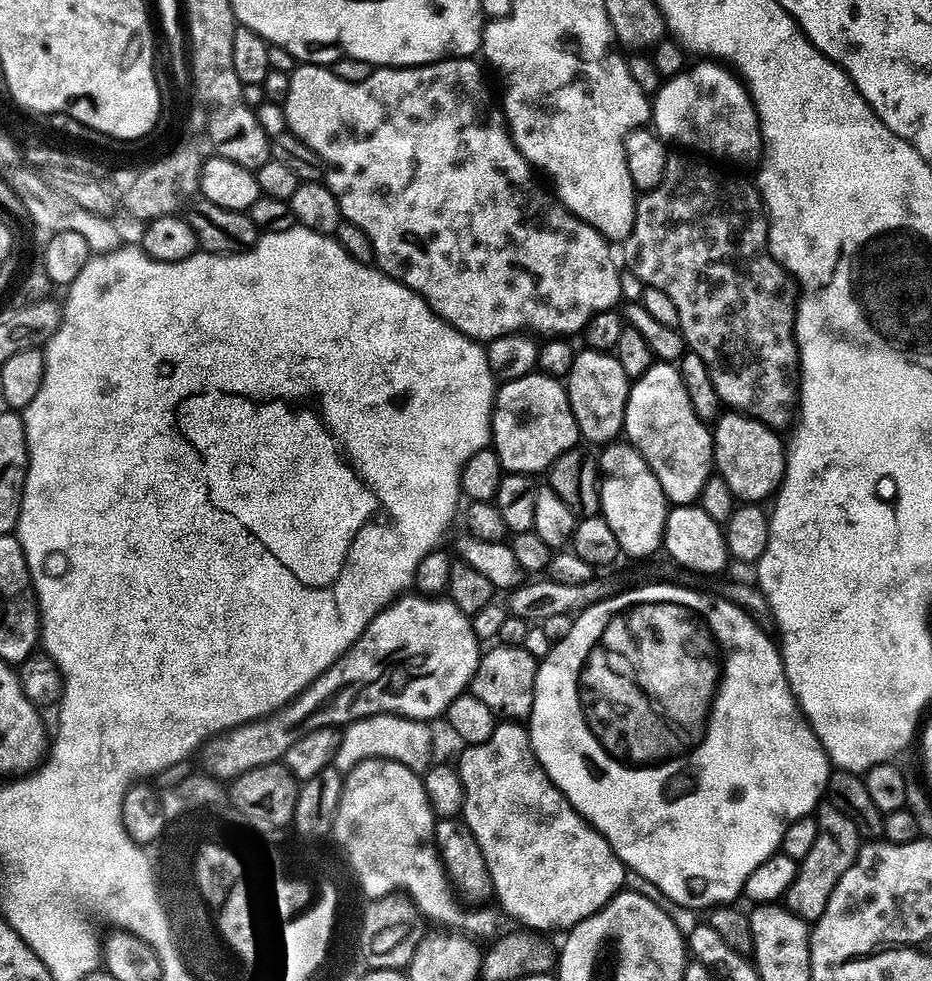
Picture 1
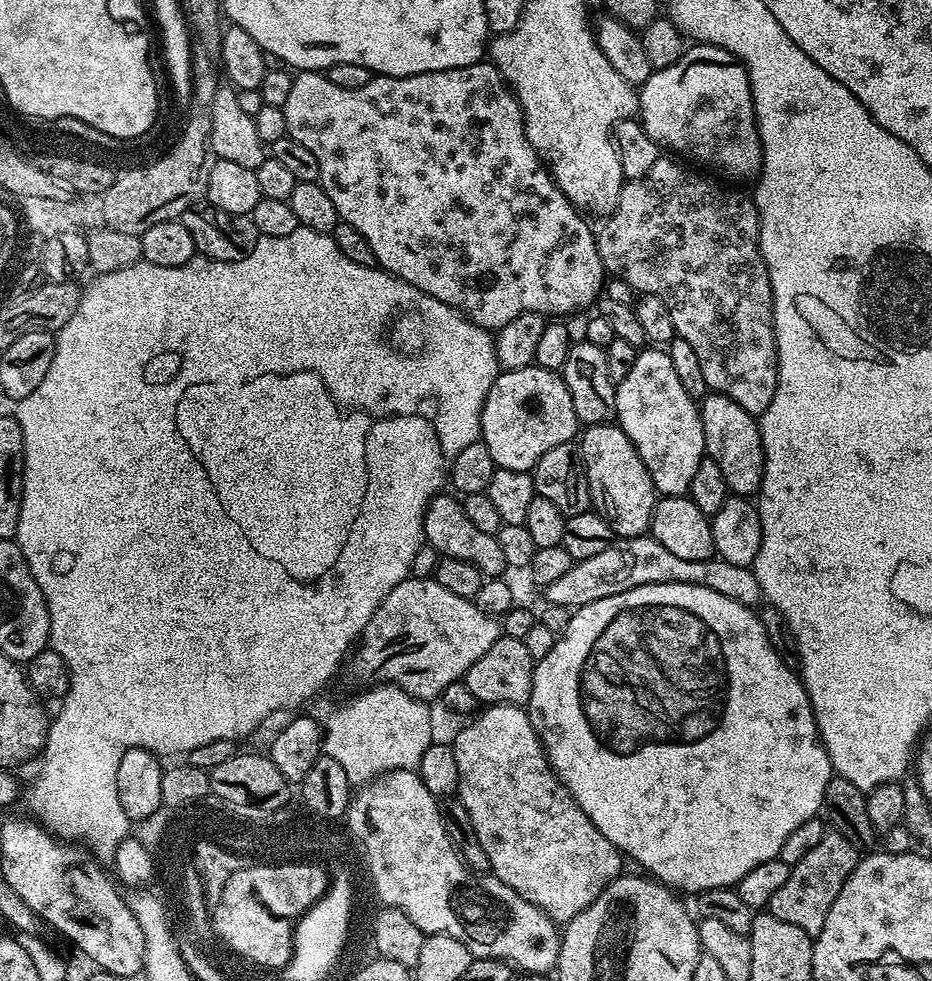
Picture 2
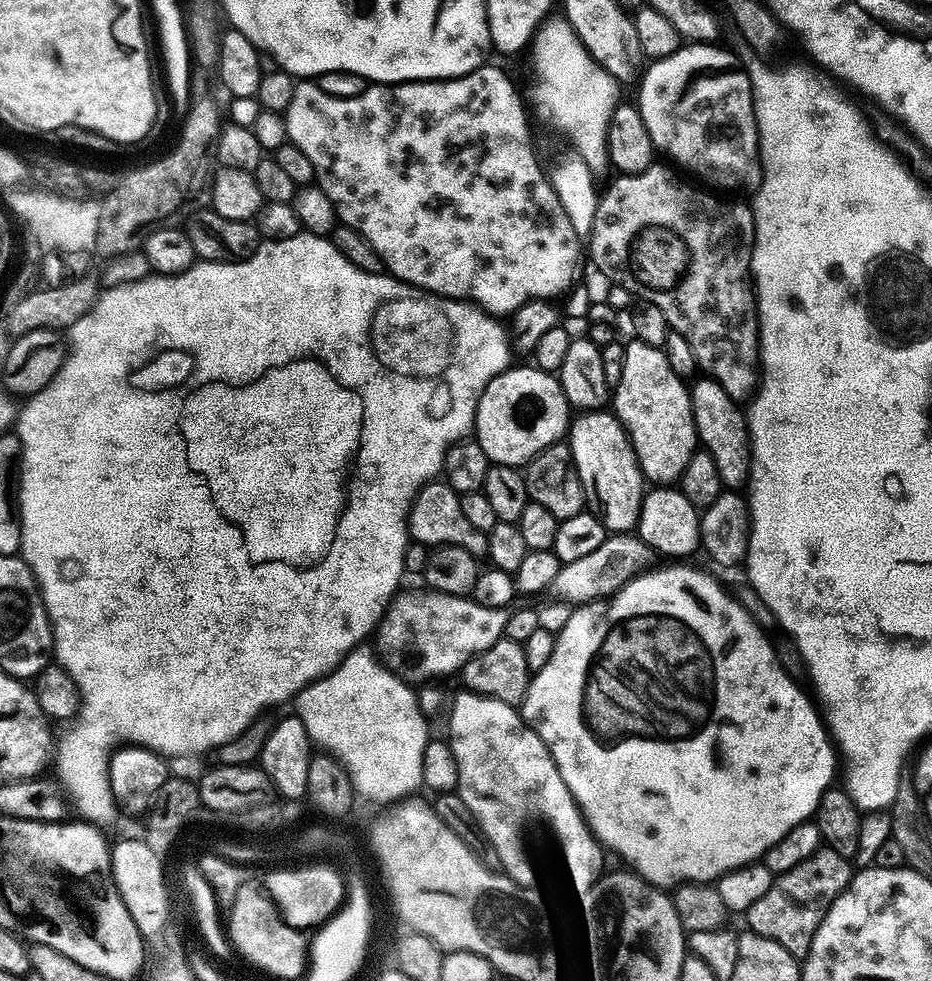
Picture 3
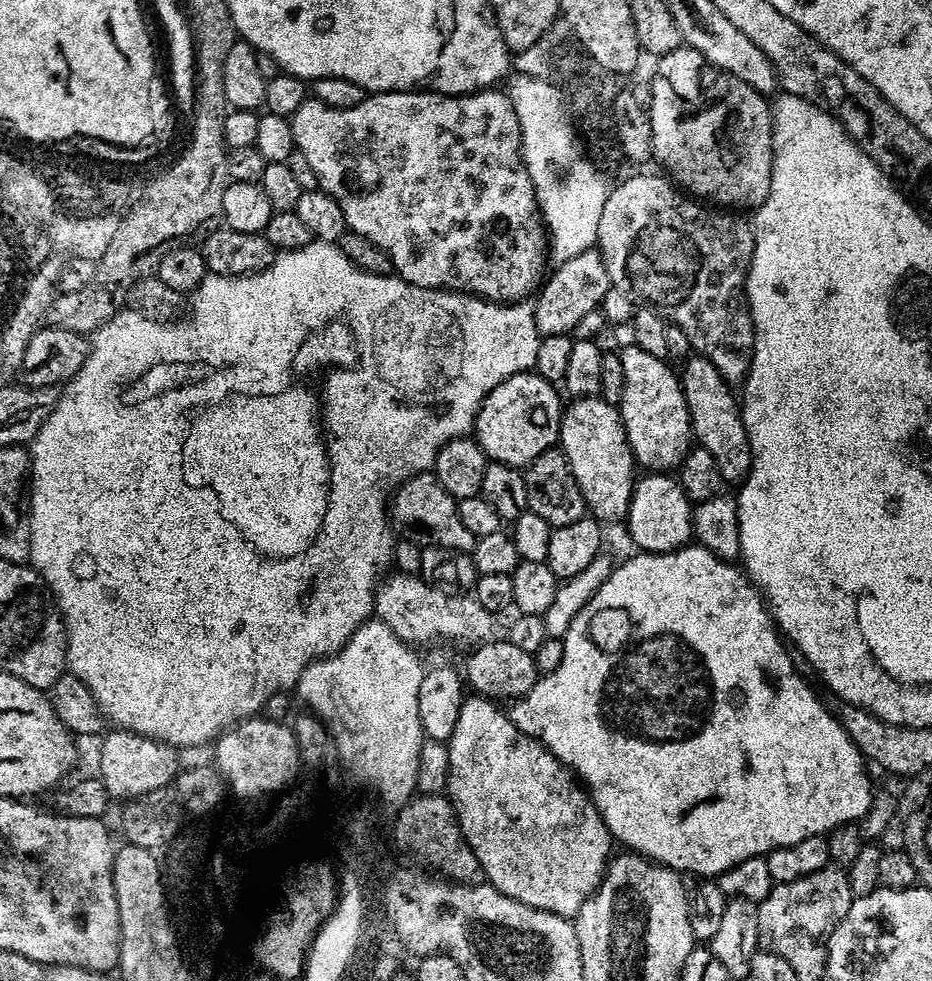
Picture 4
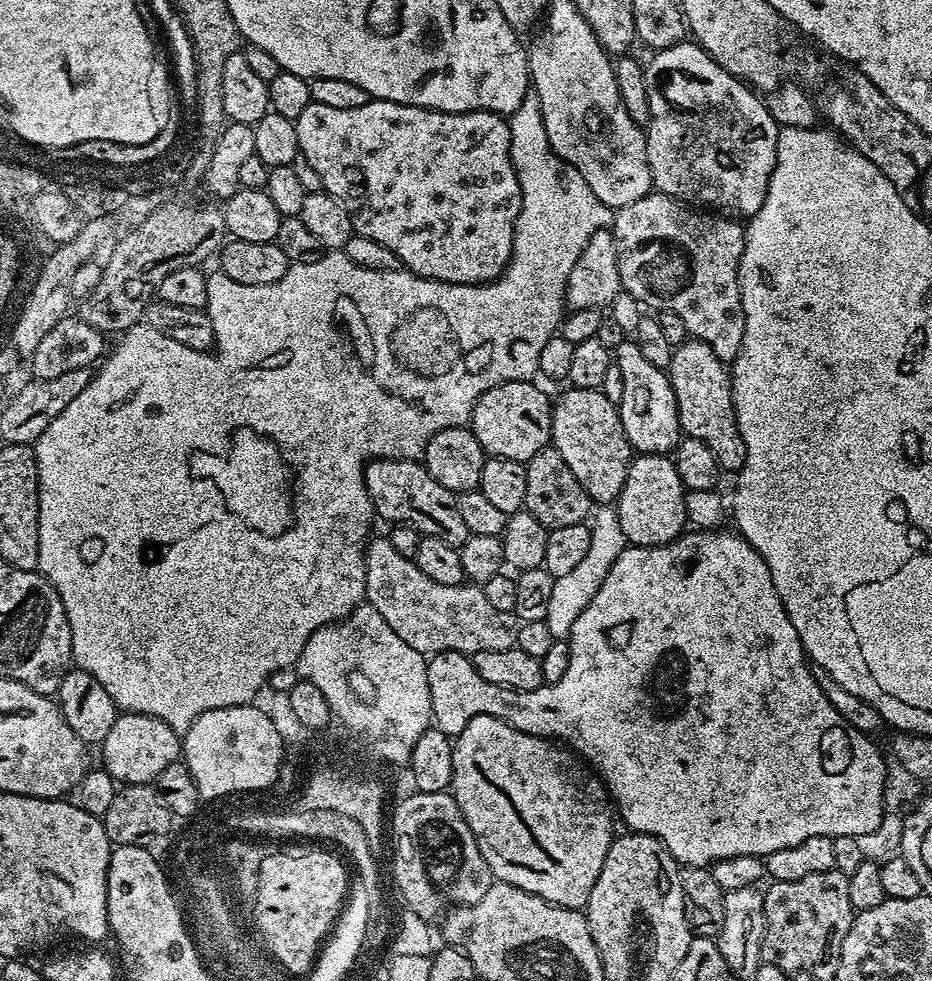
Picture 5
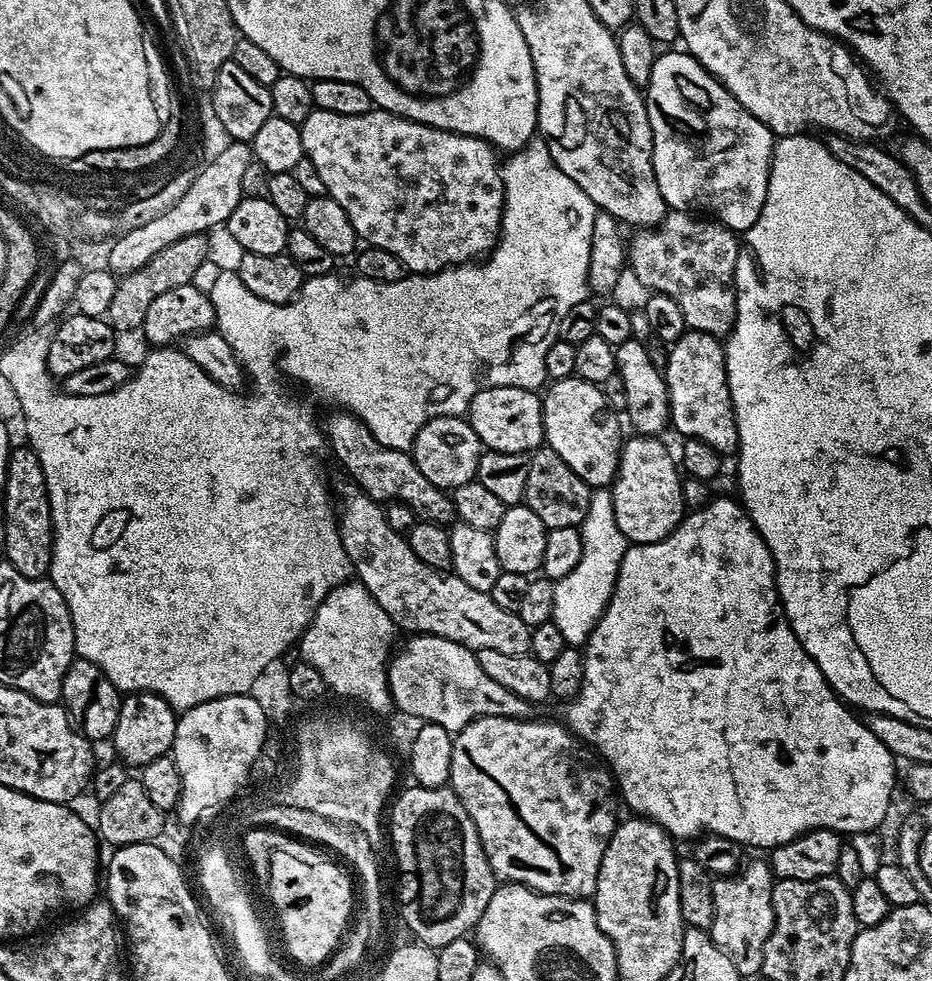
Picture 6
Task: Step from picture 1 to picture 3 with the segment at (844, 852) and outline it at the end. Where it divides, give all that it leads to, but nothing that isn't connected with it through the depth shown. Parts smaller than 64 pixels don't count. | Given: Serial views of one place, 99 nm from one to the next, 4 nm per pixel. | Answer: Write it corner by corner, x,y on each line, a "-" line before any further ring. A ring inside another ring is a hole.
822,846
810,858
806,858
806,862
794,866
794,870
779,873
773,879
770,890
766,890
766,894
762,894
762,898
748,908
747,927
762,934
762,938
778,942
778,946
786,946
792,956
803,958
807,956
814,942
814,934
826,918
830,906
838,894
846,890
853,875
854,868
848,858
832,848

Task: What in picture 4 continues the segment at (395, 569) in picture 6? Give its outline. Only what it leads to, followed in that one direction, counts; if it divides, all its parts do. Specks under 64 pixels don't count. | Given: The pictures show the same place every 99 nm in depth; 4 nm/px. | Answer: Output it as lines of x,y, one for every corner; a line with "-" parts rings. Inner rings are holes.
398,571
381,579
376,589
374,612
409,646
436,644
439,640
444,644
483,644
493,639
495,632
492,631
496,628
497,620
494,613
478,603
475,595
442,594
442,590
434,590
434,586
421,580
419,575
411,576

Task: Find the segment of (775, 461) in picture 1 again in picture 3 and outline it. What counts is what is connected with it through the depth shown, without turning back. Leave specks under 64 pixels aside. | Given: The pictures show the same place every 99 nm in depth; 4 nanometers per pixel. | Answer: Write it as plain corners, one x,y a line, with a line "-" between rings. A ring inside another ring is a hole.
697,379
695,381
697,384
693,383
690,388
696,435
703,451
708,452
710,458
714,458
718,474
725,486
732,490
739,489
747,485
748,473
752,471
752,446
748,435
748,421
741,405
734,398
730,398
726,390
722,390
717,380
700,379

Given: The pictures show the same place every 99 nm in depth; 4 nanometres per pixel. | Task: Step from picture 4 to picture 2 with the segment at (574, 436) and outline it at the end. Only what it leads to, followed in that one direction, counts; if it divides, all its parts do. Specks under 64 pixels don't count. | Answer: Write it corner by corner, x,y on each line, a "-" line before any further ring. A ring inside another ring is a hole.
609,422
606,424
590,424
583,429
582,435
578,440
578,447
580,450
580,457
584,459
584,472
588,476
588,493
592,499
595,512
598,513
599,516
602,517
607,524
609,524
609,526
611,526
613,533
615,533
617,537
621,538
645,535
645,533
647,533
652,527
652,515
656,509
658,493
656,487
654,486
654,482
650,478
650,474
646,470
646,466
642,462
642,458
638,458
638,450
634,447
634,445
632,445
630,438
626,438
626,434
615,423

